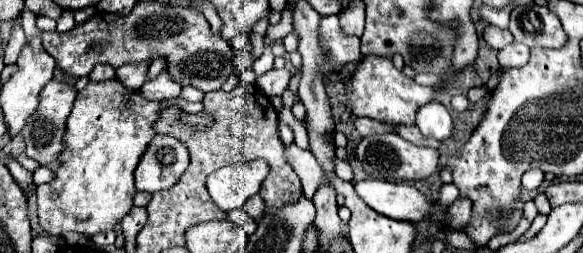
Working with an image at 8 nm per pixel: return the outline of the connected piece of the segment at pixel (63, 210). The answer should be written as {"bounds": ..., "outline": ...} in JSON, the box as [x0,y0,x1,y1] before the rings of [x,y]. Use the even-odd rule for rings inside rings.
{"bounds":[36,78,166,236],"outline":[[[116,78],[102,82],[90,80],[86,88],[78,92],[74,108],[66,120],[66,132],[62,136],[64,148],[58,154],[60,166],[56,168],[54,178],[36,190],[40,226],[52,236],[62,236],[70,230],[94,236],[98,232],[112,230],[114,224],[118,224],[120,218],[124,218],[134,206],[134,168],[138,166],[138,160],[146,152],[150,140],[156,136],[154,124],[162,118],[164,110],[166,106],[160,102],[148,102],[144,96],[140,96],[140,90],[124,88],[124,84]]]}

